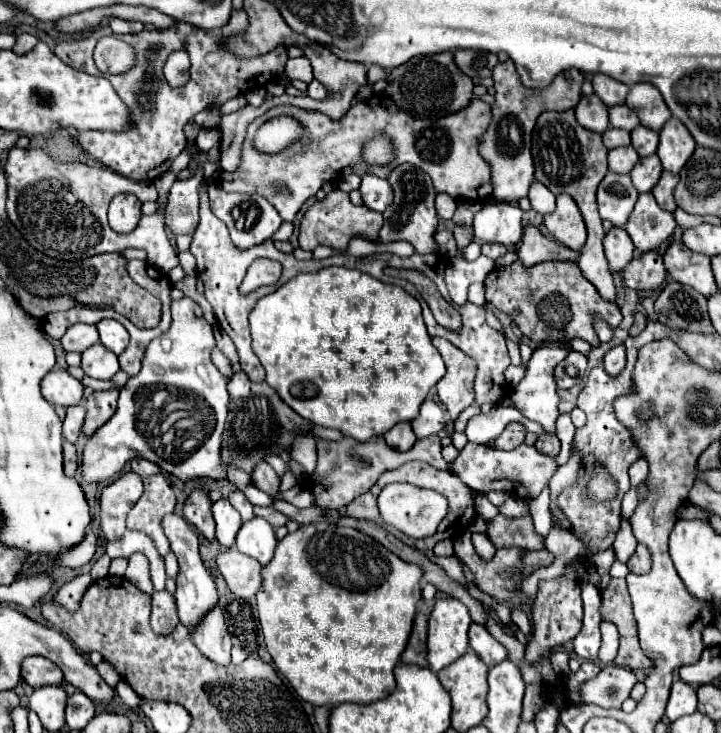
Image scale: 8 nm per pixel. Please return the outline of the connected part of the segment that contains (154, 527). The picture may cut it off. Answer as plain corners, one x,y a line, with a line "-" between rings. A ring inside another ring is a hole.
158,473
144,479
144,495
128,513
128,529
140,529
148,533
162,557
170,551
168,539
162,531
162,515
172,513
174,507
176,507
174,491
166,475

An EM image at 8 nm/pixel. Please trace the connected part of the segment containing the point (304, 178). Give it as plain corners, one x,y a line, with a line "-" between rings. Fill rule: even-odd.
378,93
366,101
356,101
350,111
340,119
332,121
324,113
306,111
294,105
278,105
264,113
262,117
250,123
246,139
242,143
242,161
238,171
232,175
232,187
244,193
258,193
266,201
270,201
284,221
292,221
302,203
312,197
324,181
330,181
338,175
350,175
352,171
364,175
366,171
374,171
378,177
386,177
388,171
398,167
400,163
412,163
424,173
430,175
436,193
448,193
450,197
470,199
470,201
486,201
490,197
490,165
480,157
476,141
486,131
490,123
490,105
482,99
474,97
470,107
456,111
454,115
446,115
442,119
416,119
406,111
398,109
390,97
-
292,115
298,119
308,131
306,143
284,149
280,155
262,155
252,149
252,139
256,129
272,117
-
384,133
394,143
394,161
386,167
370,167
362,159
364,145
374,139
374,135

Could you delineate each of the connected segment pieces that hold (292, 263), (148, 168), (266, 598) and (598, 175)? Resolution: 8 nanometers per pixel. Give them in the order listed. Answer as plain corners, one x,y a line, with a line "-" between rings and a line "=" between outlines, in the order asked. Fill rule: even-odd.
200,189
200,225
194,233
194,239
192,239
192,245
190,245
190,253
196,257
196,263
198,263
198,277
204,281
204,289
206,289
206,299
208,303
212,305
214,309
214,315
218,319
218,325
230,335
230,339
234,341
236,349
238,349
238,355
240,355
240,367
242,371
246,371
246,375
252,379
252,381
264,381
264,369
262,365
258,363
258,357
254,355
252,351
252,337
250,337
250,323
248,323
248,315
250,311
254,309
256,301
262,297
262,295
268,295
272,293
278,285
284,285
288,279
296,277
300,273
300,267
298,265
314,265
314,271
320,271
324,267
330,267
330,265
344,265
346,263
346,255
334,255
334,257
328,257
328,259
322,259
322,261
298,261
294,259
294,255
286,255
282,251
278,251
272,243
272,239
266,239
266,243
260,243
258,247
250,247
246,251
234,247
234,243
230,243
230,235
226,231
226,225
216,217
212,215
210,211
210,203
208,203
208,195
206,191
-
258,257
266,257
266,259
272,259
272,261
278,261
282,263
282,275
280,275
280,281
276,285
270,285
270,287
264,287
260,291
254,291
250,295
240,295
238,293
238,287
246,275
246,269
248,265
258,259
=
232,9
232,15
230,15
230,19
228,19
228,23
226,23
226,27
222,27
222,29
214,29
214,31
202,31
200,27
190,27
188,23
176,23
174,27
170,27
170,29
166,29
166,31
162,31
162,29
152,29
152,31
148,31
148,29
144,29
142,33
138,33
138,43
134,43
132,47
134,47
134,51
136,51
136,61
134,61
134,67
132,67
132,71
126,71
126,73
122,73
122,75
104,75
104,73
100,73
98,71
98,67
94,65
94,57
92,57
92,51
94,51
94,47
96,47
96,43
98,43
98,37
102,37
102,35
112,35
112,31
108,29
108,27
104,27
104,29
96,29
96,31
92,31
88,37
84,37
84,39
76,39
76,41
62,41
62,43
58,43
56,45
56,49
54,49
54,55
58,55
58,59
62,59
62,63
66,63
68,67
74,67
74,69
78,69
78,71
84,71
84,73
88,73
88,75
102,75
102,77
106,77
110,83
112,83
112,87
118,91
118,97
126,103
126,107
130,107
130,115
134,115
134,127
130,127
130,131
78,131
78,143
80,143
80,147
90,155
90,157
94,157
96,161
100,161
100,163
104,163
108,169
112,169
112,171
116,171
116,173
120,173
120,175
124,175
124,177
128,177
128,179
134,179
134,181
154,181
156,177
158,177
158,173
160,171
166,171
166,169
170,169
170,165
172,165
172,161
180,155
180,151
186,147
186,135
184,135
184,131
182,131
182,127
188,123
188,121
192,121
194,119
194,115
198,115
198,111
202,111
202,109
206,109
206,107
210,107
214,101
218,101
218,103
222,103
222,101
228,101
228,99
232,99
232,97
236,97
236,95
242,95
242,93
246,93
246,91
250,91
250,89
256,89
256,87
264,87
268,81
270,81
270,77
272,77
272,81
276,81
278,77
282,77
284,75
284,65
286,65
286,47
284,45
278,45
274,51
270,51
270,53
266,53
266,55
260,55
260,57
254,57
254,59
238,59
238,57
234,57
234,55
230,55
230,53
226,53
226,51
222,51
220,49
220,45
218,45
218,39
224,39
226,35
230,35
230,33
240,33
240,31
244,31
246,29
246,25
248,25
248,15
246,15
246,11
238,11
238,9
-
180,49
184,49
184,51
188,51
188,55
190,55
190,83
186,83
186,87
180,87
180,89
174,89
174,87
170,87
170,85
166,85
166,77
162,75
162,67
164,67
164,63
166,63
166,59
170,57
170,53
174,53
174,51
180,51
=
326,521
320,523
312,523
306,525
308,529
298,529
294,533
288,533
276,547
274,557
268,565
262,567
262,587
256,593
256,601
258,601
258,613
260,613
260,627
264,633
264,641
268,647
268,653
272,655
272,661
276,665
276,669
290,681
290,685
296,689
296,693
312,703
312,705
338,705
338,703
372,703
378,699
384,699
394,687
394,675
392,669
398,663
410,631
412,631
412,621
414,621
414,613
416,613
416,605
420,601
420,577
422,577
422,569
418,565
406,563
400,557
396,557
394,553
390,553
386,547
382,547
376,539
362,535
362,531
356,531
352,527
340,527
340,525
330,525
=
574,109
566,111
546,111
538,117
538,123
532,131
532,157
534,157
534,169
536,169
536,179
544,183
554,195
566,193
570,195
576,205
582,211
582,217
586,221
588,229
588,241
580,251
580,261
578,267
582,275
598,289
602,299
616,303
616,285
612,279
612,271
608,267
608,261
604,257
604,227
602,219
596,209
596,187
602,181
602,177
608,173
608,161
606,161
608,149
602,143
602,135
584,129
576,117

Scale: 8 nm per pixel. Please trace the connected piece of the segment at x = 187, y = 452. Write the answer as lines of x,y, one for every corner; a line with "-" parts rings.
182,297
180,301
174,301
172,303
172,325
170,329
160,335
158,339
152,339
150,341
150,347
146,347
144,351
144,359
142,359
142,369
136,377
130,377
128,383
122,387
120,391
120,399
118,399
118,409
114,413
114,417
102,425
88,441
86,441
86,447
84,447
84,455
82,455
82,477
86,483
102,483
114,475
118,475
124,467
124,463
128,459
134,459
134,457
144,457
156,465
160,465
162,471
170,473
170,475
176,475
178,479
182,481
190,481
190,479
196,479
196,477
210,477
214,481
222,481
226,479
226,467
222,463
222,457
220,457
220,451
222,451
222,431
224,431
224,421
228,414
229,394
227,391
227,381
218,373
218,369
214,367
214,363
210,361
210,353
212,349
216,347
214,343
214,335
212,335
212,325
202,317
202,311
200,311
200,305
188,297

